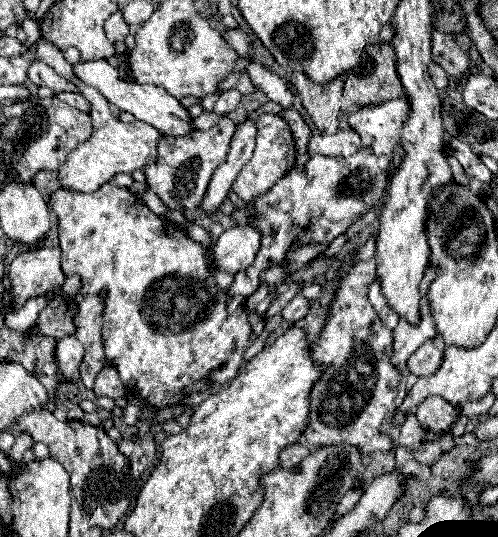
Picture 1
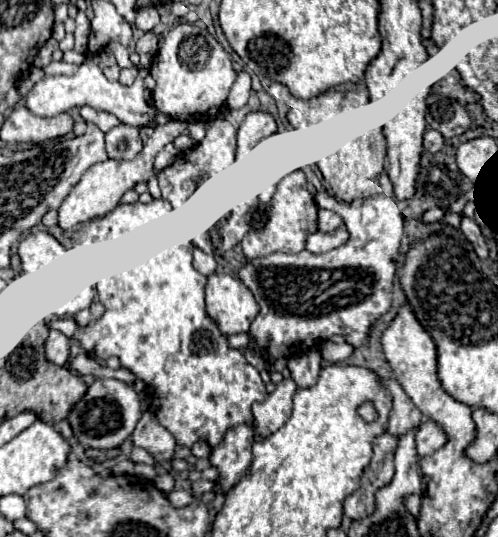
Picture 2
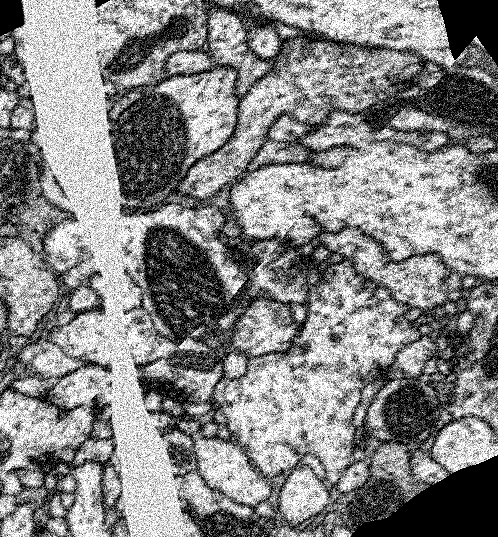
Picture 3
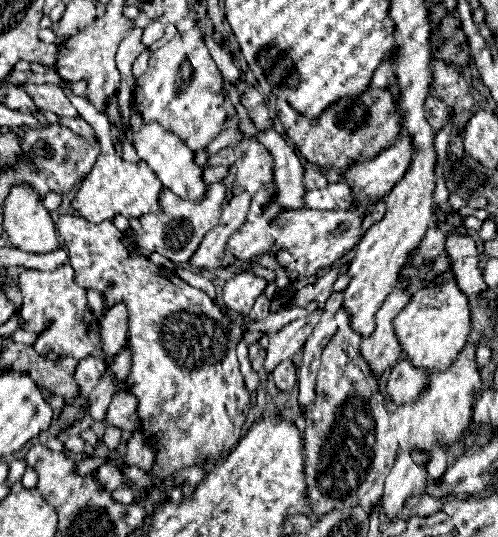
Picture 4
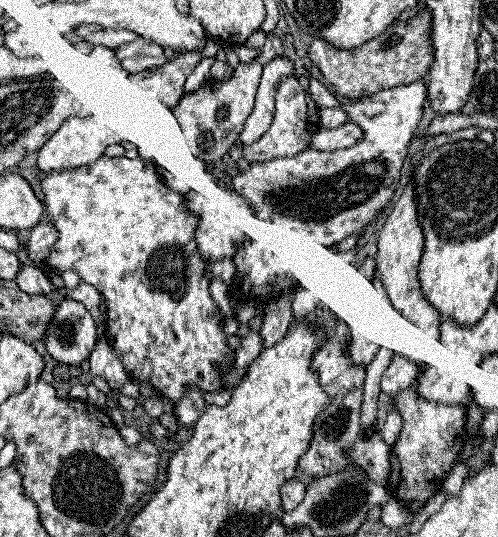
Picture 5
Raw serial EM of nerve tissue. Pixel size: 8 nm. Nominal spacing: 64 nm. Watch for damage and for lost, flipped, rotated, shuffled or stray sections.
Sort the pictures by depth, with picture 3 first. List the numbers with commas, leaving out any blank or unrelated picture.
3, 2, 5, 1, 4

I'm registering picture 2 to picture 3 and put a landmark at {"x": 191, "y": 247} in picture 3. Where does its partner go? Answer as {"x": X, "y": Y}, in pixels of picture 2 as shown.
{"x": 333, "y": 311}

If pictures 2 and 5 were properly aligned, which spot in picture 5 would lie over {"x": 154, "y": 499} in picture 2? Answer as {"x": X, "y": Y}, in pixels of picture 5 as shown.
{"x": 104, "y": 429}

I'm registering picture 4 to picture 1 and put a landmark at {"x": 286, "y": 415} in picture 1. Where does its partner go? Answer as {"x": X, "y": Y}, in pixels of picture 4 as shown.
{"x": 291, "y": 486}

